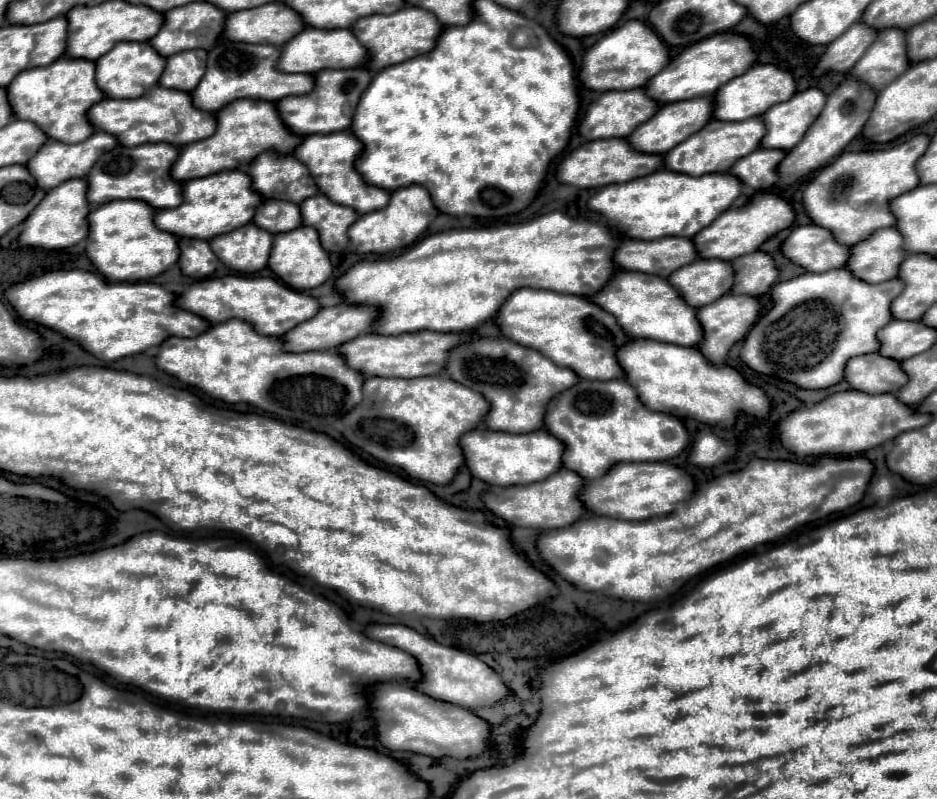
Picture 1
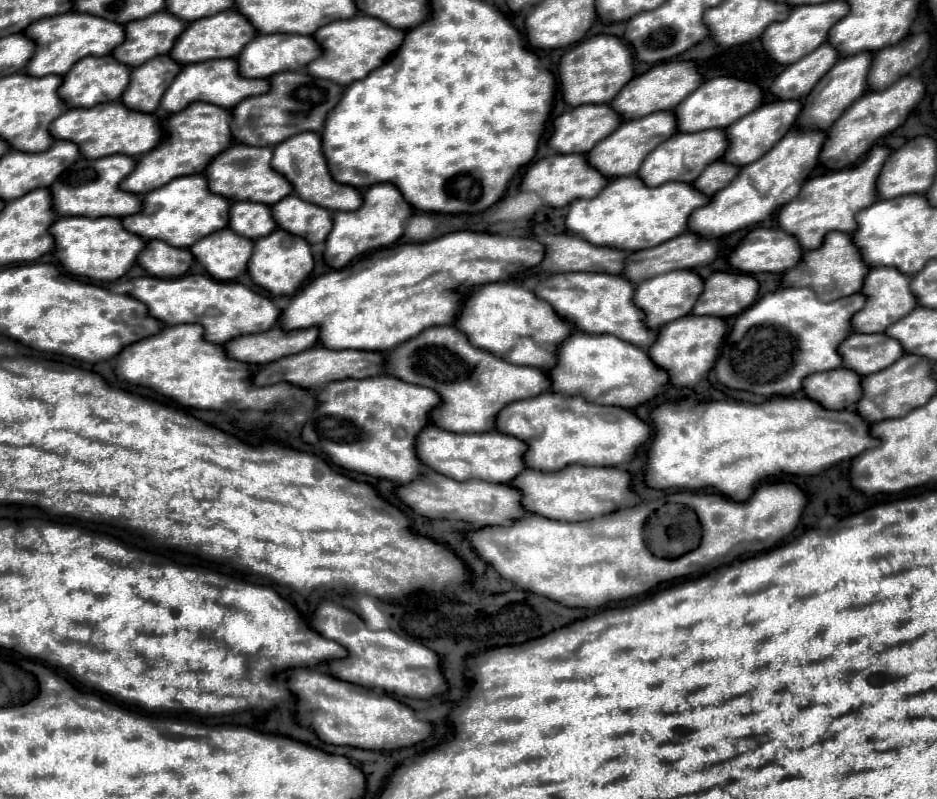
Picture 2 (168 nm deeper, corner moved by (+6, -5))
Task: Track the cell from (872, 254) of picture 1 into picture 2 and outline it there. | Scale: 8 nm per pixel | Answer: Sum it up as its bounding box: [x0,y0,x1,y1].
[781,232,869,302]

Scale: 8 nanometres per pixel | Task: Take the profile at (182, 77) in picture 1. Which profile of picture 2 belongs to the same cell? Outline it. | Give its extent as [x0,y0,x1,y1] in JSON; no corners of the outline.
[119,54,181,114]

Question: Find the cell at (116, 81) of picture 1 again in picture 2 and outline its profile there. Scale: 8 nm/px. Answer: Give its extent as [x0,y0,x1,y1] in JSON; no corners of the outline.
[57,54,131,108]

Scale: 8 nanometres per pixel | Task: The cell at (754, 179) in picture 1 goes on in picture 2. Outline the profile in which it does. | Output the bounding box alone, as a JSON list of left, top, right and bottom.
[691,160,739,196]

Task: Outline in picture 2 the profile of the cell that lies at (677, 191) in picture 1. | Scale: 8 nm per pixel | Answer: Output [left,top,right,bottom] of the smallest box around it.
[565,176,709,250]

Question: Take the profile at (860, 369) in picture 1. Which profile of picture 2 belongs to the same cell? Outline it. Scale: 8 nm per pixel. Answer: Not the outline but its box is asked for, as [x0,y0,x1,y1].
[803,368,861,410]

